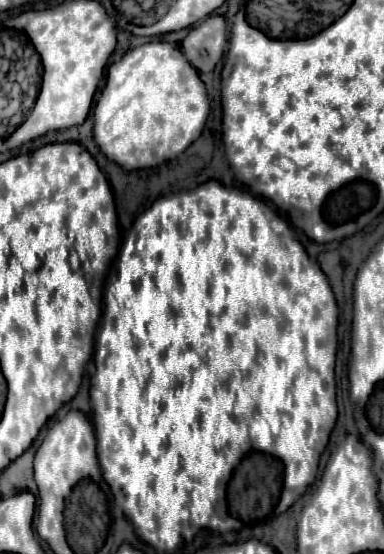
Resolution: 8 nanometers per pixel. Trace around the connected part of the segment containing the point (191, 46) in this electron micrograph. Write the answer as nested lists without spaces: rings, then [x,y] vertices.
[[[208,17],[194,27],[180,43],[186,61],[198,71],[208,73],[224,55],[226,23],[222,17]]]

